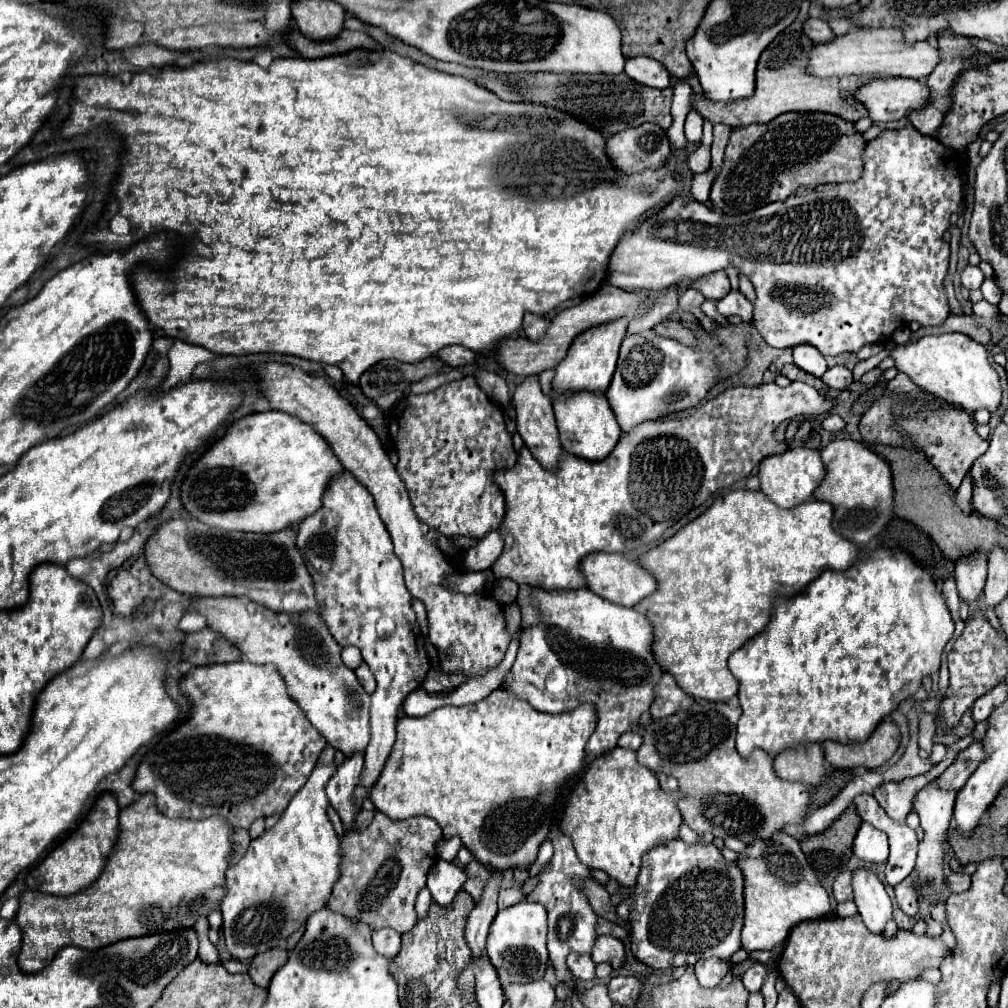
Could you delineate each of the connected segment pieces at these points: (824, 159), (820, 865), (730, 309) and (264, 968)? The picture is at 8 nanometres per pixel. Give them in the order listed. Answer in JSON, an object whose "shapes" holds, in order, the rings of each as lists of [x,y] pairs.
{"shapes":[[[[784,113],[776,117],[776,121],[764,125],[736,127],[726,147],[722,171],[712,183],[710,201],[722,213],[738,215],[738,213],[754,211],[756,207],[764,207],[774,201],[786,201],[792,193],[796,193],[802,187],[814,189],[818,185],[828,185],[828,183],[856,181],[856,177],[860,177],[864,169],[864,161],[862,161],[864,147],[866,147],[866,139],[862,133],[856,131],[854,123],[830,113]]],[[[848,807],[838,821],[834,821],[824,833],[804,837],[802,851],[808,857],[808,863],[816,871],[818,877],[824,877],[826,871],[836,869],[838,865],[848,863],[852,857],[852,843],[862,825],[860,815],[856,813],[856,807]]],[[[730,291],[728,293],[728,297],[724,297],[724,299],[720,299],[718,303],[716,303],[716,307],[718,307],[718,313],[722,315],[722,317],[730,317],[730,315],[738,315],[738,317],[742,317],[742,321],[752,321],[752,305],[750,305],[750,301],[740,293],[740,291]]],[[[280,947],[268,949],[268,951],[264,951],[264,953],[260,953],[260,955],[256,955],[256,957],[252,959],[248,973],[250,973],[252,981],[254,981],[258,987],[266,989],[268,983],[270,983],[270,979],[272,979],[272,975],[274,975],[286,961],[288,961],[286,949],[280,949]]]]}

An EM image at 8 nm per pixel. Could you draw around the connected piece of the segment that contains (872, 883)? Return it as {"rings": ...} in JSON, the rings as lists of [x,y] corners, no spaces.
{"rings":[[[858,869],[852,875],[852,887],[854,887],[854,903],[858,907],[864,925],[872,933],[884,933],[886,923],[894,919],[894,915],[892,915],[892,901],[880,879],[870,871]]]}

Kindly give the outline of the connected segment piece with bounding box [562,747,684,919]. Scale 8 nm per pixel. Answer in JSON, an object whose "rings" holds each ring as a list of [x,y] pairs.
{"rings":[[[616,747],[586,767],[568,799],[562,831],[572,837],[574,849],[580,855],[578,859],[592,869],[606,871],[612,879],[630,889],[630,895],[616,907],[622,919],[628,919],[628,911],[634,903],[640,859],[656,845],[680,837],[682,815],[678,801],[682,797],[680,791],[664,791],[656,775],[638,763],[634,751]]]}

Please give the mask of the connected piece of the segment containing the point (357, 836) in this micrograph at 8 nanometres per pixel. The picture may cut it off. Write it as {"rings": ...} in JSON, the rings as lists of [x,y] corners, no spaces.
{"rings":[[[376,813],[370,827],[358,831],[348,831],[342,837],[342,863],[340,863],[340,881],[332,891],[328,907],[344,913],[346,917],[364,921],[374,929],[392,927],[398,933],[410,931],[418,917],[414,913],[414,903],[418,893],[426,885],[428,869],[436,863],[436,845],[443,838],[441,827],[428,817],[412,817],[404,821],[392,821],[384,813]]]}

